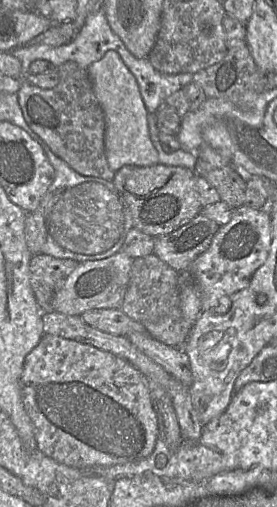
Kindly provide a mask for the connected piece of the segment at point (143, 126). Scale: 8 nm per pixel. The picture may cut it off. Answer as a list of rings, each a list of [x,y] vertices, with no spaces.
[[[107,51],[102,59],[87,68],[95,96],[105,116],[105,154],[110,169],[117,172],[125,165],[153,166],[159,164],[148,126],[148,111],[140,94],[135,76],[120,55]]]

